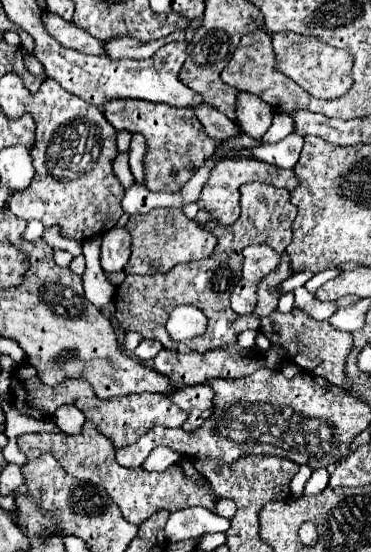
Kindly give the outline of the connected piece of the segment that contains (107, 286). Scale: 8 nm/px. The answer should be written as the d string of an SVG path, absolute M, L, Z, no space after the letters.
M99 236L83 244L83 254L87 260L87 270L83 274L83 288L91 304L95 304L97 308L105 308L115 294L115 286L111 286L111 282L103 274L103 268L99 264L99 246L101 246Z

